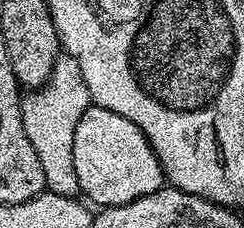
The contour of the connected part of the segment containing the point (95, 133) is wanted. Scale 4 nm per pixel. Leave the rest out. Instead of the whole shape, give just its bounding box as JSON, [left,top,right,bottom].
[74,104,166,207]

